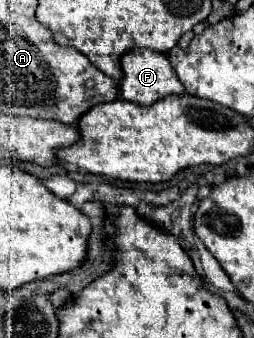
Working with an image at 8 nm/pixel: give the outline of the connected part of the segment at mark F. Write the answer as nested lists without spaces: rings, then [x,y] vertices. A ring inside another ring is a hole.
[[[133,48],[131,52],[125,52],[121,56],[121,68],[123,68],[123,80],[119,82],[119,94],[129,102],[135,102],[139,106],[151,106],[153,102],[157,102],[167,94],[183,94],[183,84],[175,76],[167,56],[161,52]]]

